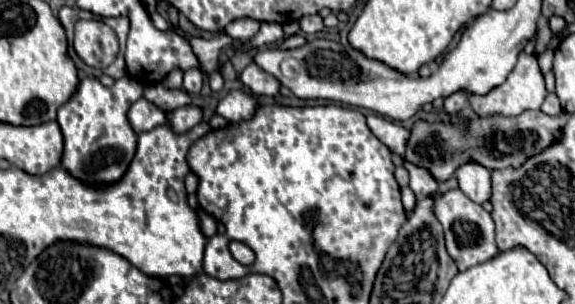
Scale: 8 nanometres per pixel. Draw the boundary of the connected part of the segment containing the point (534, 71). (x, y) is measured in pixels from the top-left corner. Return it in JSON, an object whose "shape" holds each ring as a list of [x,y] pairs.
{"shape":[[[521,51],[519,59],[517,59],[517,65],[507,75],[505,83],[499,85],[499,87],[493,87],[487,95],[471,93],[469,95],[469,105],[481,117],[485,117],[489,113],[501,113],[501,115],[509,115],[511,117],[511,115],[519,115],[519,113],[527,111],[527,109],[539,109],[545,97],[547,97],[547,89],[545,89],[545,79],[543,79],[541,67],[537,63],[537,57],[535,55],[527,55],[525,51]]]}

